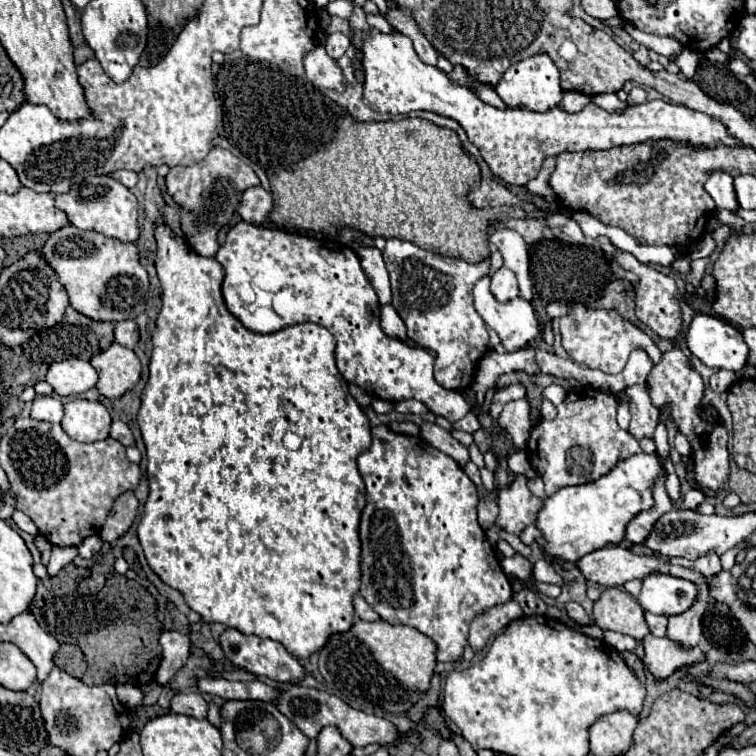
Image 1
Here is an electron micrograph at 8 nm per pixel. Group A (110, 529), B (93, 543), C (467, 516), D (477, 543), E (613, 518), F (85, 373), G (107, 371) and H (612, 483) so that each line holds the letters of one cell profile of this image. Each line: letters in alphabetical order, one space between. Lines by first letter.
A
B
C D
E H
F
G

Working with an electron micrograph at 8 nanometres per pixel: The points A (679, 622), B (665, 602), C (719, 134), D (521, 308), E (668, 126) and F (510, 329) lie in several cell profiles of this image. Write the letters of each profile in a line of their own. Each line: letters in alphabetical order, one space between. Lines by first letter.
A
B
C E
D F

